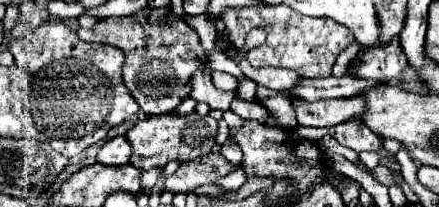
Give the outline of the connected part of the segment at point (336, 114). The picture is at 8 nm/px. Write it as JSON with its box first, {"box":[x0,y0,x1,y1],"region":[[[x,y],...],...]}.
{"box":[294,96,364,126],"region":[[[358,96],[352,98],[332,98],[332,100],[318,100],[318,102],[304,102],[294,100],[294,110],[300,126],[336,126],[340,120],[348,120],[364,112],[364,100]]]}

